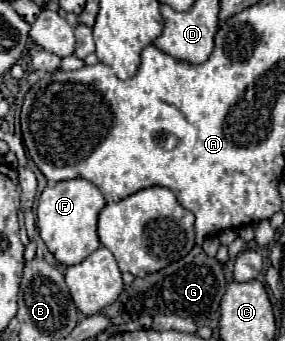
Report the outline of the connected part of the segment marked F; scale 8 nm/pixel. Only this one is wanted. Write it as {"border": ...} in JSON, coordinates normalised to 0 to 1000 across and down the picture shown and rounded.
{"border":[[[239,525],[161,543],[126,607],[126,660],[147,707],[211,771],[267,777],[351,724],[351,701],[337,689],[337,642],[365,595],[372,589],[351,554],[302,525]]]}

